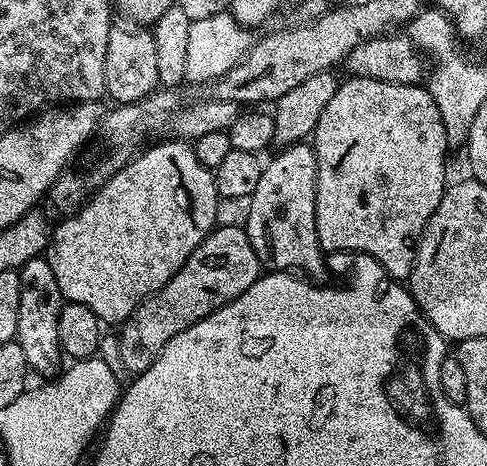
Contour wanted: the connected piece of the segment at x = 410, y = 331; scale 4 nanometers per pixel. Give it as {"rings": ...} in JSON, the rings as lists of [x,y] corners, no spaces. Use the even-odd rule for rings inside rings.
{"rings":[[[411,305],[411,322],[395,334],[395,362],[391,362],[391,370],[387,370],[387,378],[383,378],[383,398],[387,398],[387,406],[395,410],[395,418],[399,418],[399,426],[411,426],[415,434],[423,434],[427,442],[439,442],[439,434],[443,434],[443,422],[439,422],[439,410],[435,410],[435,398],[447,398],[441,392],[441,370],[435,370],[435,386],[427,382],[427,329],[431,321],[419,311],[419,305]]]}

